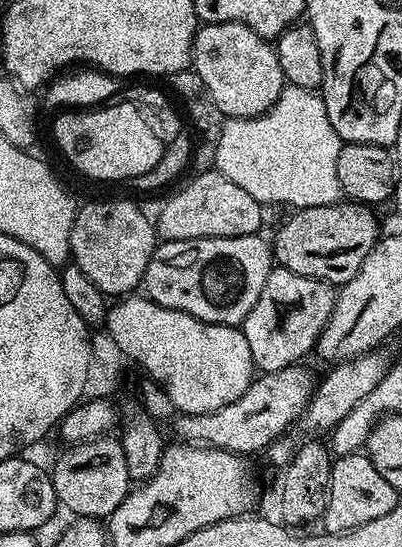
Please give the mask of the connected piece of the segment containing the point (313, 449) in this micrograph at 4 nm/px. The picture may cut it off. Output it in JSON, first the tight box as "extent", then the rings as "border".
{"extent":[259,440,334,528],"border":[[[305,440],[302,446],[294,449],[290,459],[285,463],[281,474],[269,486],[269,491],[259,500],[260,517],[280,522],[286,528],[298,528],[304,522],[313,522],[325,513],[325,495],[329,492],[329,474],[333,471],[334,459],[324,441]]]}

